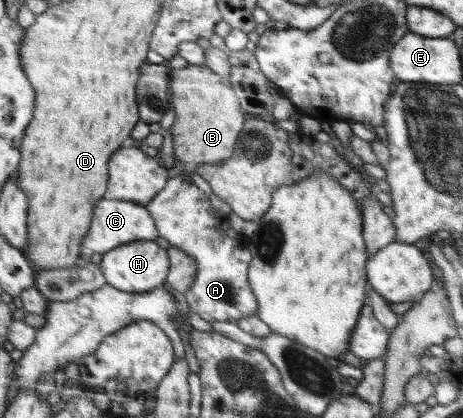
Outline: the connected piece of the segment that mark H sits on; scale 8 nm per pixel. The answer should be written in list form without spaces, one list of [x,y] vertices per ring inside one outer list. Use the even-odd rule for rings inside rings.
[[[138,240],[119,245],[108,253],[102,254],[103,258],[98,264],[107,285],[114,286],[128,293],[140,293],[153,290],[166,282],[169,272],[169,259],[165,248],[157,241]]]

